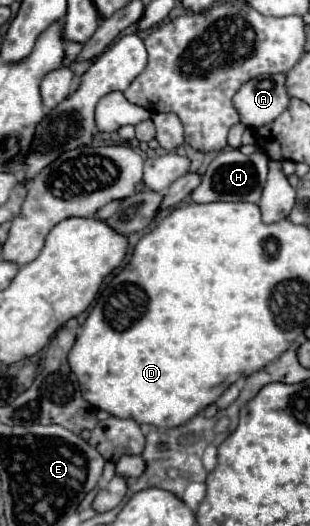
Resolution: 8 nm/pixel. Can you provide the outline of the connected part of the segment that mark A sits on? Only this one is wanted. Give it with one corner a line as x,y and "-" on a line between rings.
265,74
247,80
233,96
233,108
247,128
261,128
273,122
287,104
285,74

